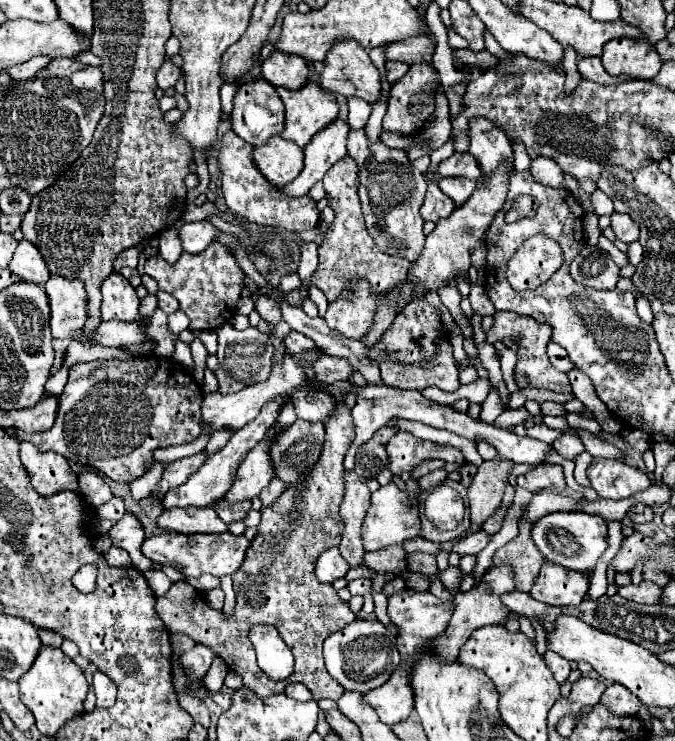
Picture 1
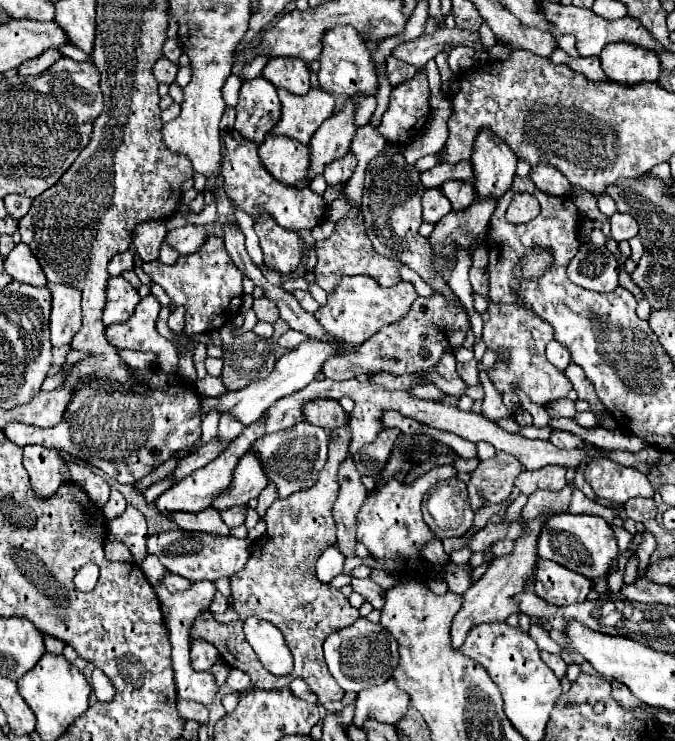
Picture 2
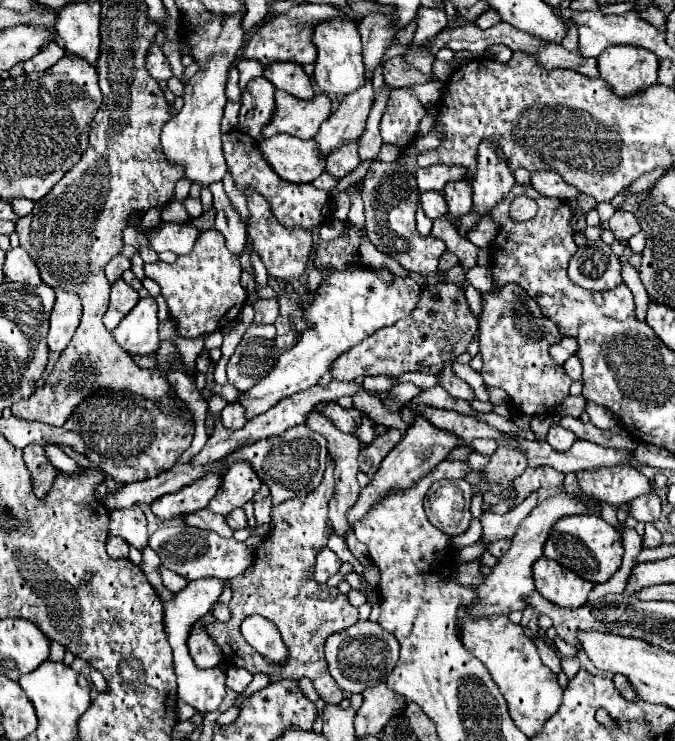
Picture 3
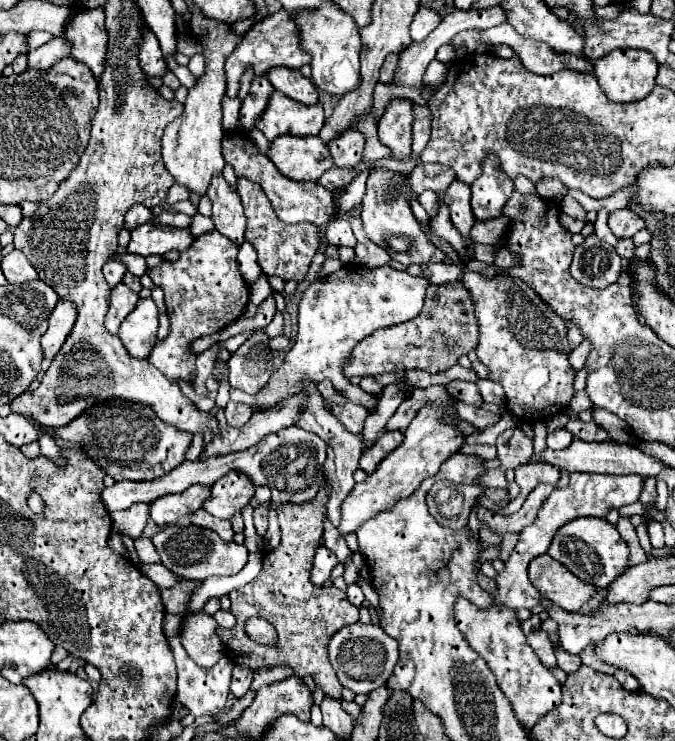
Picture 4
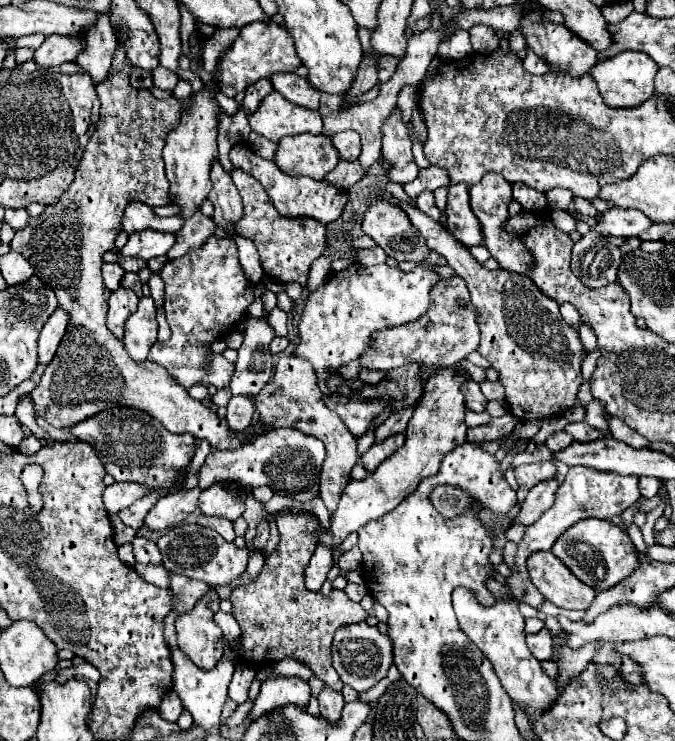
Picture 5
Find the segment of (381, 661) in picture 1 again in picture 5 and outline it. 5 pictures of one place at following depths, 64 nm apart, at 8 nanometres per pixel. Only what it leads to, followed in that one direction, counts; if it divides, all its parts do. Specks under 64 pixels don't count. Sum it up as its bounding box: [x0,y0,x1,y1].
[332,622,392,692]

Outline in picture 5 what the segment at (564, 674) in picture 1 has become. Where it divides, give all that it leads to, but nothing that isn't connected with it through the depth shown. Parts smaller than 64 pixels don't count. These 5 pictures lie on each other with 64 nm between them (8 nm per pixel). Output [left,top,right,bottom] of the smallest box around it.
[526,628,552,660]

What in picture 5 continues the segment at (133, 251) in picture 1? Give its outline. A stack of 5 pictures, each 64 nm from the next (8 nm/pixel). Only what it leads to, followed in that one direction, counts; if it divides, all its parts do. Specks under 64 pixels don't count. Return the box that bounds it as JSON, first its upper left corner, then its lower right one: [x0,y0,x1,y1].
[102,264,124,290]

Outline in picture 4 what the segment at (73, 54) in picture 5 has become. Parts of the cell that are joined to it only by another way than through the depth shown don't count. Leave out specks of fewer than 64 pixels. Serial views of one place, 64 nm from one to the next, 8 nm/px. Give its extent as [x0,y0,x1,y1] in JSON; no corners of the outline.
[28,38,70,70]

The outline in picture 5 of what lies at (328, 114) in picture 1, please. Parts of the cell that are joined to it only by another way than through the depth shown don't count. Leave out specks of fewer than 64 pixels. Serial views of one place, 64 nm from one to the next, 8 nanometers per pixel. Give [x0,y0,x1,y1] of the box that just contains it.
[248,92,322,142]

